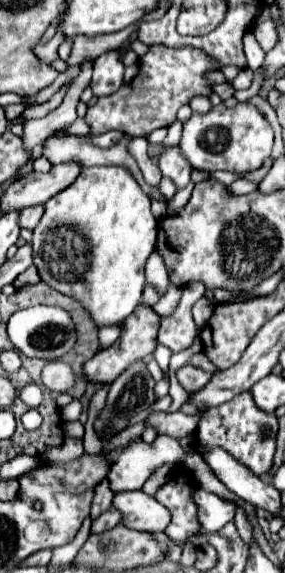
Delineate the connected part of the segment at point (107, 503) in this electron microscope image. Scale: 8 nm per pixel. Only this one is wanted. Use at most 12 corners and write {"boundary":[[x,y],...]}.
{"boundary":[[108,479],[96,485],[92,519],[112,507],[114,493]]}

